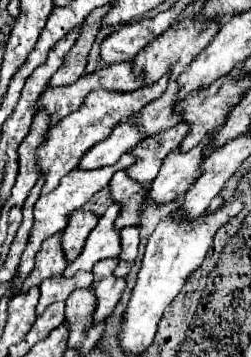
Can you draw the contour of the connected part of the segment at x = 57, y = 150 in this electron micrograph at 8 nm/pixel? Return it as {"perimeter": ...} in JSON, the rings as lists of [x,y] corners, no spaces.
{"perimeter":[[[166,74],[166,78],[160,78],[158,82],[154,82],[150,86],[142,86],[134,92],[116,92],[116,90],[90,92],[84,106],[80,110],[76,110],[74,114],[66,116],[62,122],[58,122],[58,126],[54,126],[50,130],[50,134],[46,136],[44,144],[38,150],[38,164],[40,164],[42,176],[46,176],[42,194],[52,192],[58,186],[58,182],[62,180],[62,176],[66,176],[70,170],[74,170],[78,166],[78,162],[82,160],[82,154],[86,150],[90,150],[92,146],[96,146],[98,142],[102,142],[106,136],[110,136],[110,130],[116,124],[120,124],[124,118],[140,112],[142,106],[154,102],[154,98],[160,98],[168,86],[168,80],[170,80],[170,74]]]}

